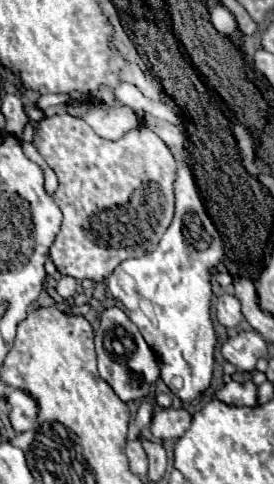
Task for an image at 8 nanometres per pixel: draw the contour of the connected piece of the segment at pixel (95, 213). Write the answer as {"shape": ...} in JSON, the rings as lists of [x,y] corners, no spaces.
{"shape":[[[63,114],[37,122],[33,146],[59,178],[59,188],[53,196],[63,212],[63,224],[49,248],[49,258],[63,276],[71,276],[79,282],[103,282],[123,260],[141,258],[157,248],[161,236],[173,220],[173,180],[177,168],[173,154],[159,140],[159,136],[147,132],[145,128],[135,128],[121,140],[111,142],[97,136],[85,120]]]}

